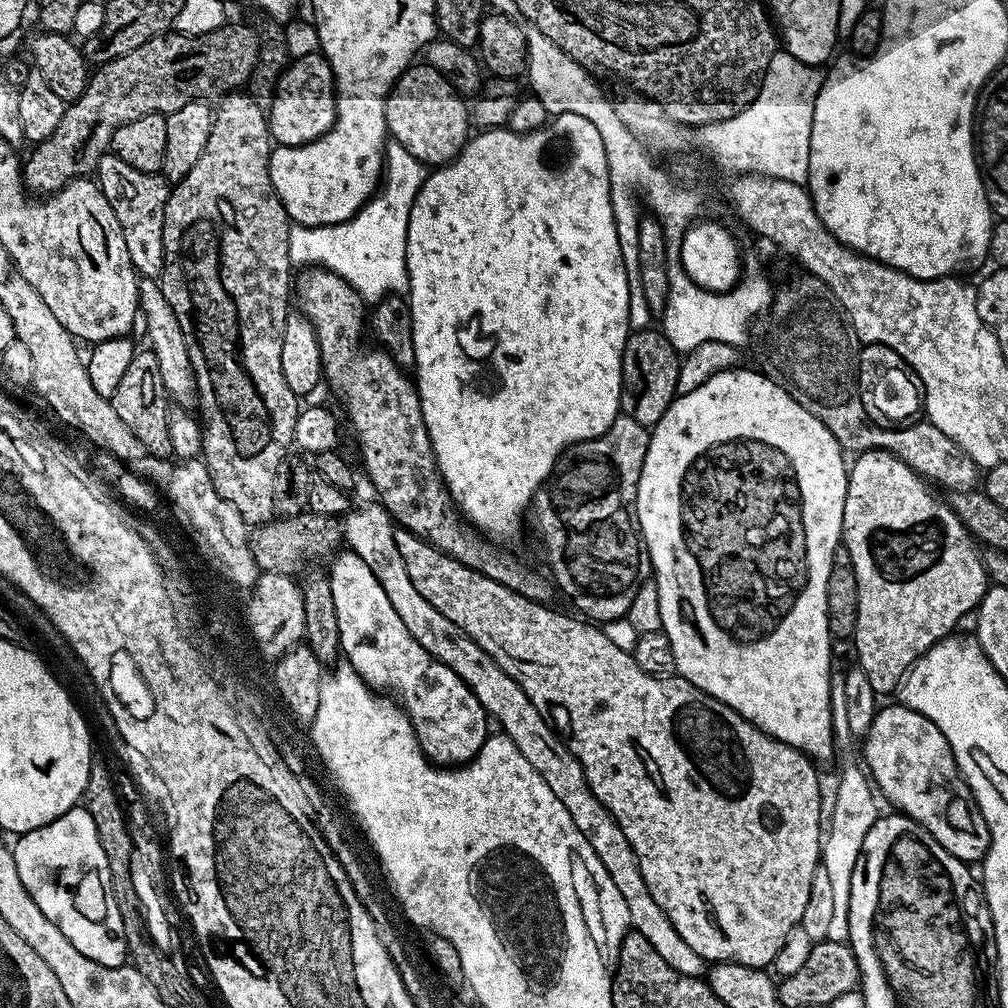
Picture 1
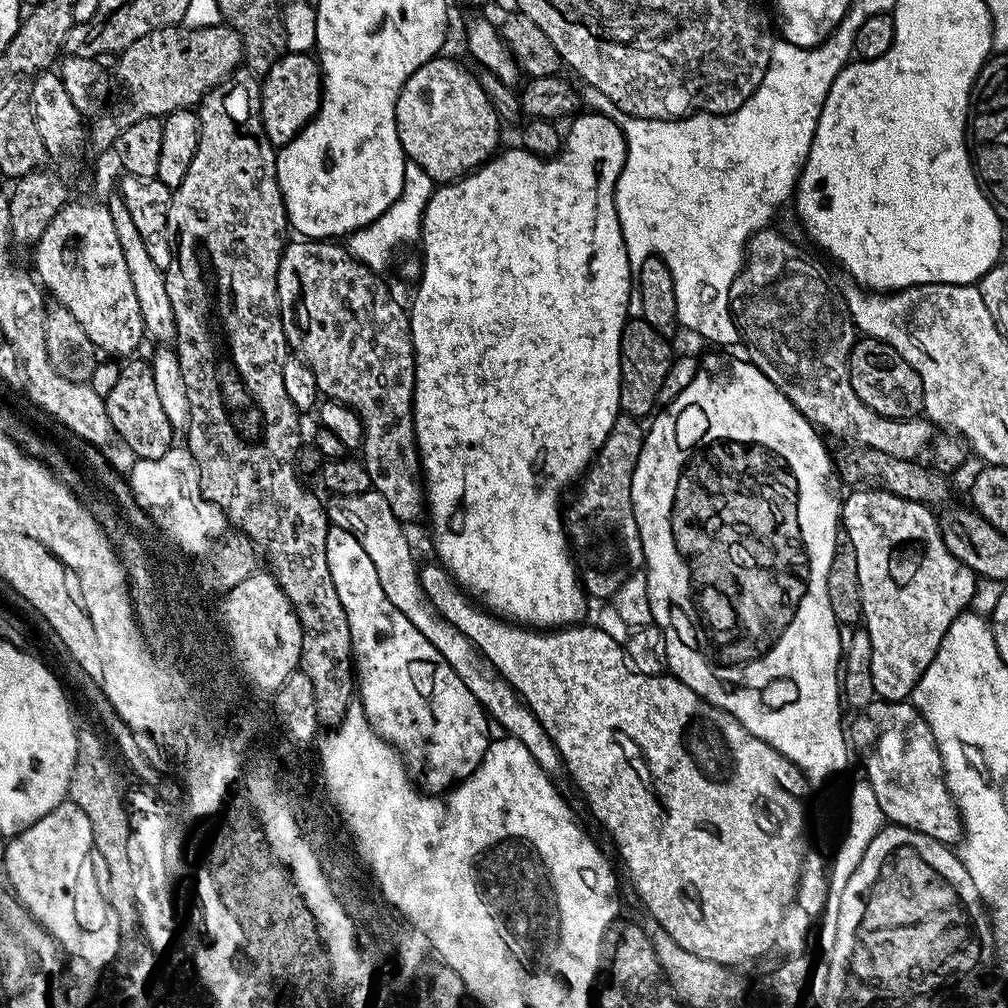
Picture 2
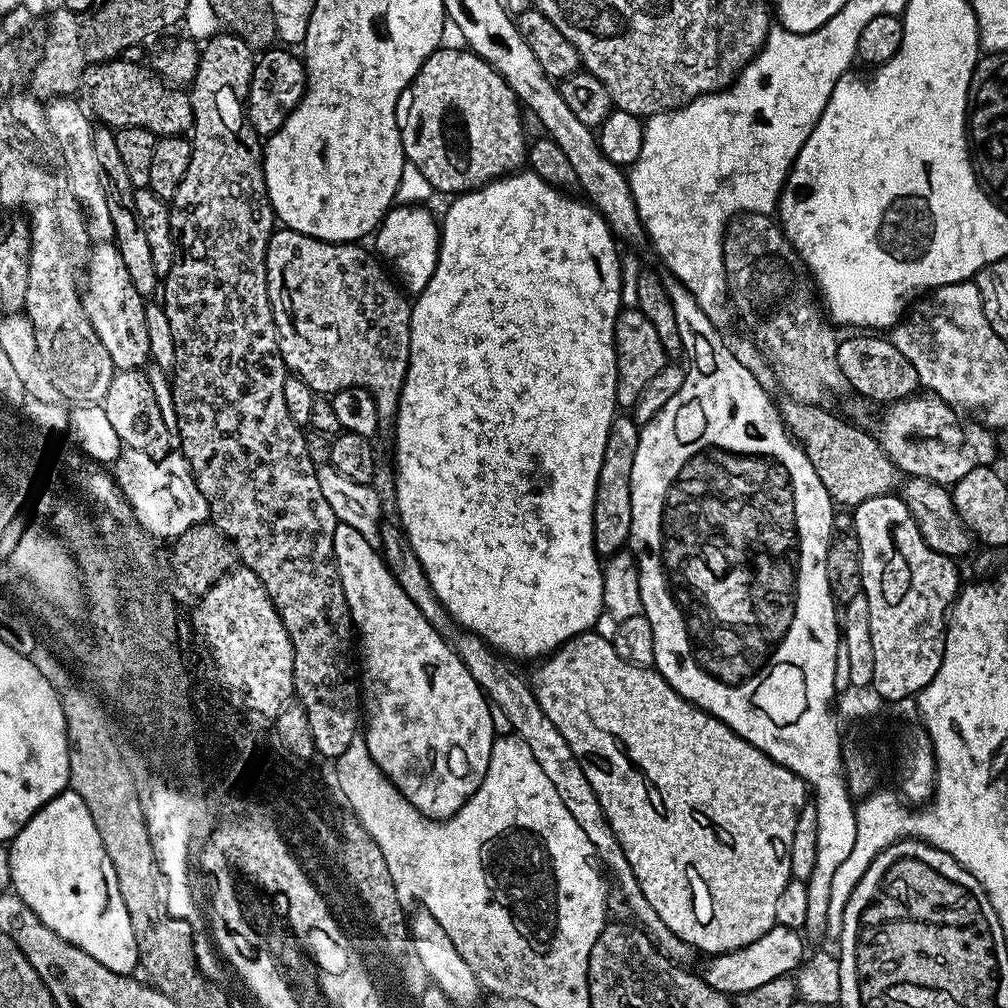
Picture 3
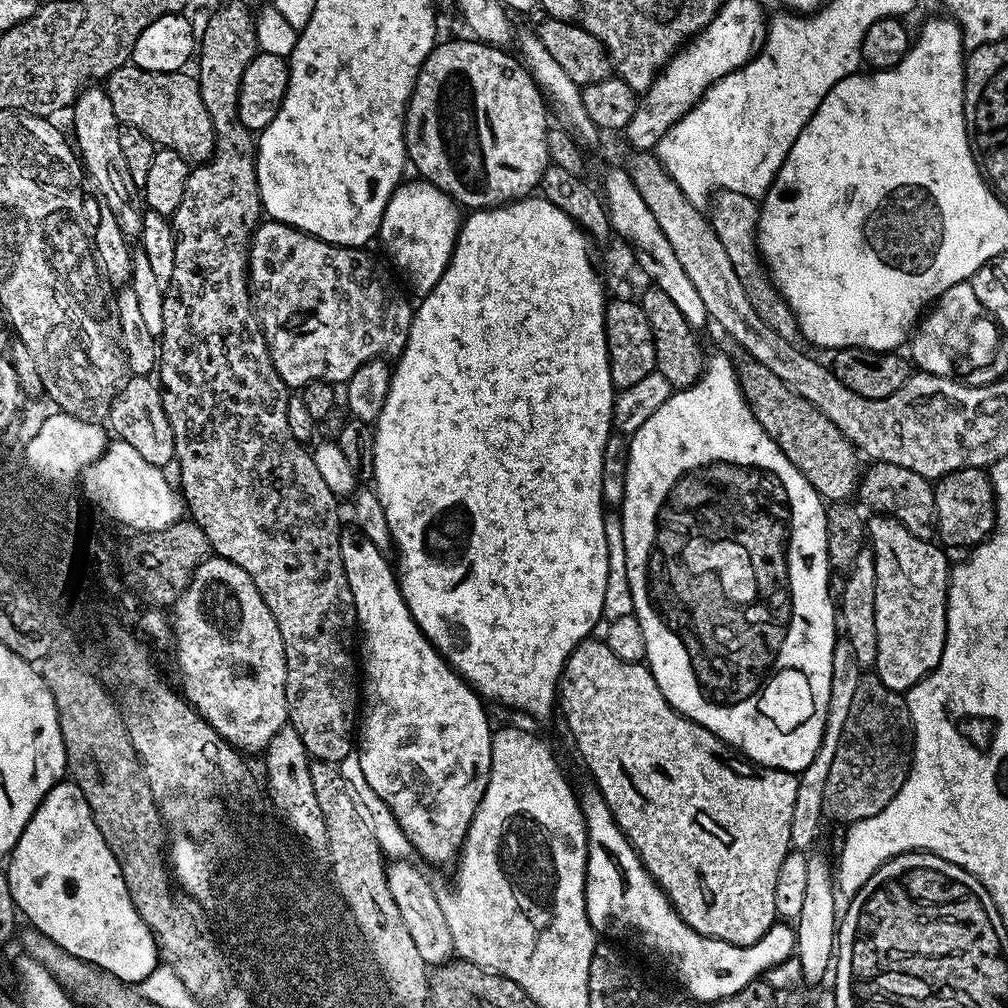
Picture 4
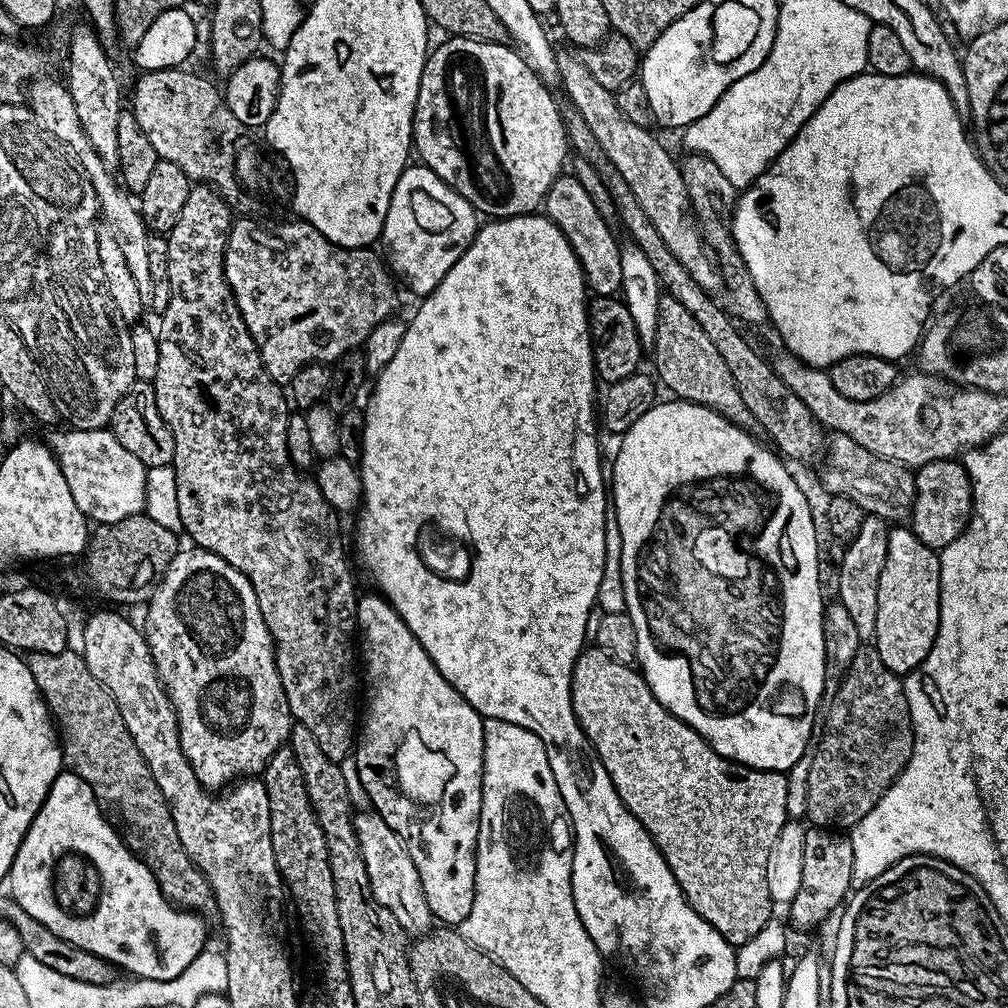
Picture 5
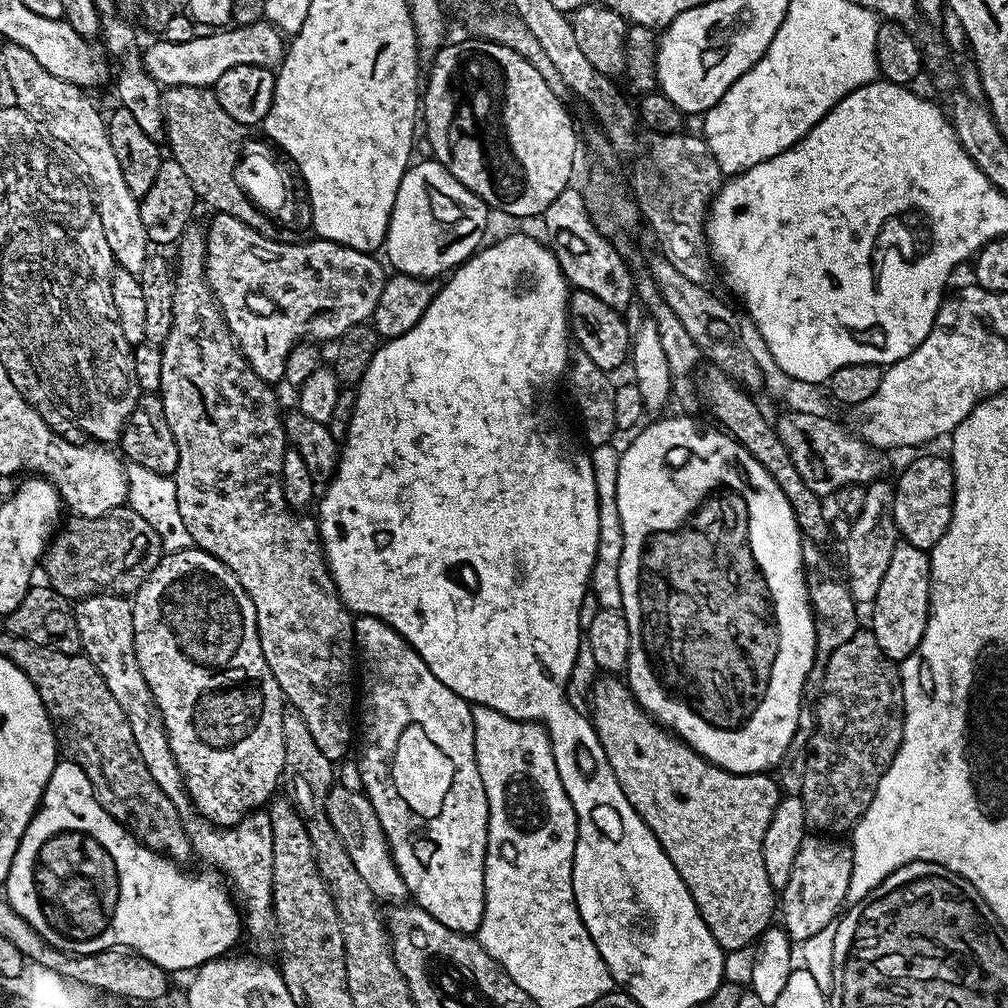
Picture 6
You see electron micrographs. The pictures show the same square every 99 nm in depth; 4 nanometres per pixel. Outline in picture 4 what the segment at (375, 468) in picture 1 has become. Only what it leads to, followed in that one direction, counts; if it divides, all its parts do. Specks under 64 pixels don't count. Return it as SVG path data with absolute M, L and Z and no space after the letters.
M265 219L256 225L256 231L252 234L252 243L248 246L250 291L256 315L260 317L260 328L264 332L264 337L268 343L270 358L274 362L282 382L290 390L303 390L307 384L315 380L324 380L328 384L337 386L343 385L364 363L370 362L376 357L396 358L403 352L410 334L410 326L412 325L413 305L408 305L407 298L384 277L383 270L366 253L367 251L364 248L343 248L337 244L319 240L316 236L306 234L302 230L292 228L288 224L283 224L277 220Z

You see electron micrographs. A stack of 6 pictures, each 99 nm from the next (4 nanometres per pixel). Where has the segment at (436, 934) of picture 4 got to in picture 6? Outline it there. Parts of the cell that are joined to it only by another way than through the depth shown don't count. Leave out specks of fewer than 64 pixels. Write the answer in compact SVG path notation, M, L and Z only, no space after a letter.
M339 784L333 785L327 796L327 817L330 818L338 836L342 838L347 854L354 861L354 868L376 898L381 903L386 902L385 904L403 903L408 896L408 887L405 886L405 880L393 860L385 831L378 821L377 811L363 791L349 789Z

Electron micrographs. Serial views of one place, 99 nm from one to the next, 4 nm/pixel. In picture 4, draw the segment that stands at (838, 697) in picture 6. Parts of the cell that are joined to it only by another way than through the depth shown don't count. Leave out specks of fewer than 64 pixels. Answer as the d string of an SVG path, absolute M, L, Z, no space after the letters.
M875 674L865 675L854 693L854 702L850 702L850 714L834 762L830 762L830 774L826 774L825 813L847 826L886 810L890 798L902 790L912 767L912 739L907 699L890 686L882 686Z

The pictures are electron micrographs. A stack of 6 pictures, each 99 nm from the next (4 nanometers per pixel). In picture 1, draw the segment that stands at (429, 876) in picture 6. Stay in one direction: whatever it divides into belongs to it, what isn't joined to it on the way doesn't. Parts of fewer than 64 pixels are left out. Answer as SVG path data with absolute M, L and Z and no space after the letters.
M350 550L341 551L331 564L328 577L337 611L340 649L345 661L370 688L387 690L395 697L408 715L420 749L433 764L467 764L476 757L478 750L482 750L490 735L490 717L478 698L468 689L466 682L450 670L450 666L435 660L412 640L381 583L358 554Z

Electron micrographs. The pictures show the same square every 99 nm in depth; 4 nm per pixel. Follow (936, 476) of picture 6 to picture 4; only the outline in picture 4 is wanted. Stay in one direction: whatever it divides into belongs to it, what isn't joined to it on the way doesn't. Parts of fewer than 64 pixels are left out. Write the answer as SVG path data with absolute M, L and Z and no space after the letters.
M963 468L941 476L934 484L935 535L939 543L952 548L971 550L989 539L996 527L996 495L991 475L982 468Z

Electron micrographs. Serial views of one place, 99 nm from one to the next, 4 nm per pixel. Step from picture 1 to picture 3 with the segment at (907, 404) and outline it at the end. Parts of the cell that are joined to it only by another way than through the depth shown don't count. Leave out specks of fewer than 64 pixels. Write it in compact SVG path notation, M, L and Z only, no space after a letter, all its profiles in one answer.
M852 334L843 337L838 346L838 366L844 375L844 383L868 400L877 400L880 406L894 404L913 395L921 387L918 374L906 358L892 345L891 339L880 334Z

